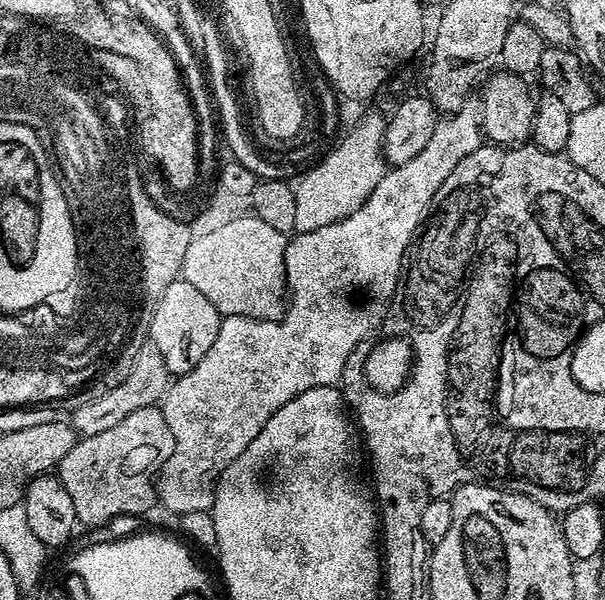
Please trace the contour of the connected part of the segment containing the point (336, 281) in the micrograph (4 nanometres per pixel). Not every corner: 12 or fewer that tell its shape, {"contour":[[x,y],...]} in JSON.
{"contour":[[446,115],[350,216],[286,243],[289,309],[224,317],[160,401],[177,518],[384,318],[429,205],[480,148]]}

